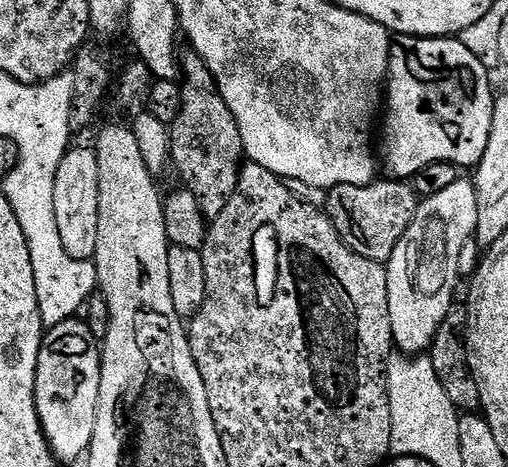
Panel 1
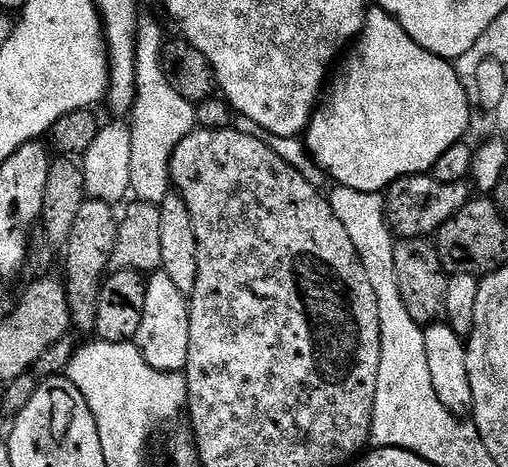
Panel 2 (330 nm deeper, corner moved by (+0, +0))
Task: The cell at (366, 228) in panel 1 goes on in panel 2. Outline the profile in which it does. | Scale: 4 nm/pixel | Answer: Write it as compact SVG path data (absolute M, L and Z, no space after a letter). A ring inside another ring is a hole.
M429 173L403 176L386 189L388 226L403 239L424 238L436 231L468 203L469 185L465 181L444 183Z

